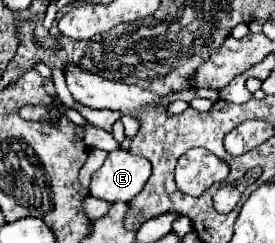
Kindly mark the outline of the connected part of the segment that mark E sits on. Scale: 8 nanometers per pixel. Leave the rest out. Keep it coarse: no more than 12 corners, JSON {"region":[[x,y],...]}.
{"region":[[119,148],[91,176],[89,194],[111,204],[143,190],[149,160]]}

